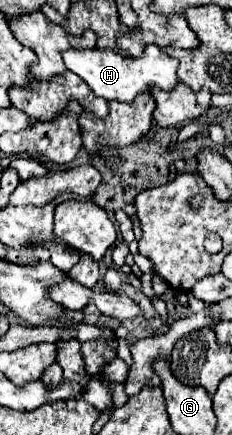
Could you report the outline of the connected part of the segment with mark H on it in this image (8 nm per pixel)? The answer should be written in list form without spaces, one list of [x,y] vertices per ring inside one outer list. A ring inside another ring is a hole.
[[[147,45],[147,51],[141,57],[123,57],[111,49],[87,49],[77,51],[69,49],[63,53],[63,61],[69,71],[79,75],[97,97],[103,97],[107,101],[121,101],[121,103],[133,103],[137,95],[149,93],[153,87],[161,87],[165,91],[175,89],[179,83],[177,67],[179,61],[169,57],[161,47]]]

